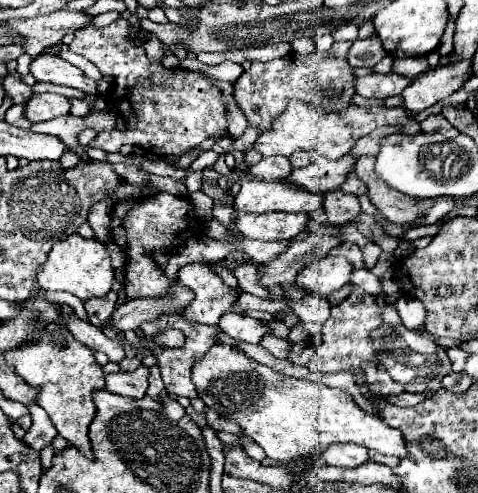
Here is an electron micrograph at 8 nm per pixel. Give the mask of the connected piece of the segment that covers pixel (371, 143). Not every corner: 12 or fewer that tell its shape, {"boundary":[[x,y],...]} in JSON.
{"boundary":[[382,127],[356,141],[350,157],[376,155],[378,139],[394,133],[394,127]]}

